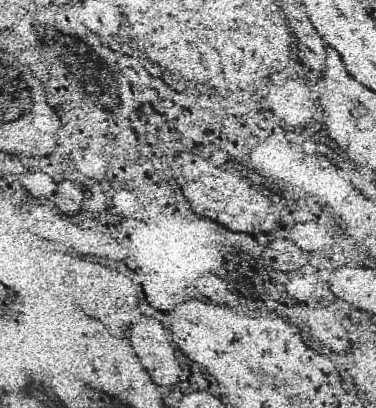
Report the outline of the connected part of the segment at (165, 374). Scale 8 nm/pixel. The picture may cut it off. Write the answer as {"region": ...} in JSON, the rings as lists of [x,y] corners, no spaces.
{"region":[[[142,319],[130,331],[130,345],[134,353],[140,357],[142,365],[150,373],[150,377],[170,389],[180,381],[180,369],[174,363],[174,349],[170,347],[162,325],[154,319]]]}

